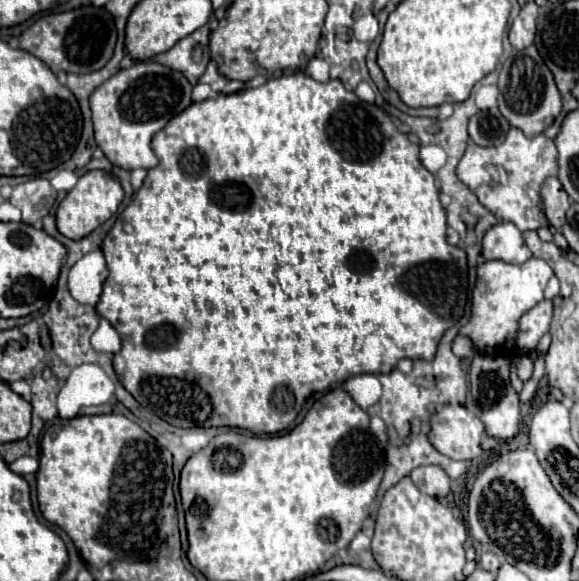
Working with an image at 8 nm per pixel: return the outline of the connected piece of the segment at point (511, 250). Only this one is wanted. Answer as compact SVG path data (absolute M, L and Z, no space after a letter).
M499 223L483 237L483 257L515 265L525 263L531 257L531 251L513 223Z

